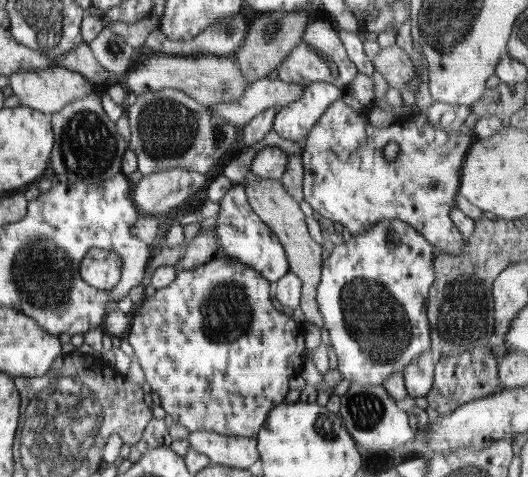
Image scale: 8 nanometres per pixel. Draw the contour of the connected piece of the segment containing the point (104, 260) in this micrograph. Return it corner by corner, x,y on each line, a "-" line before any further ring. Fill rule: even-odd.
99,247
89,248
80,263
80,277
97,289
111,290
119,285
121,256

